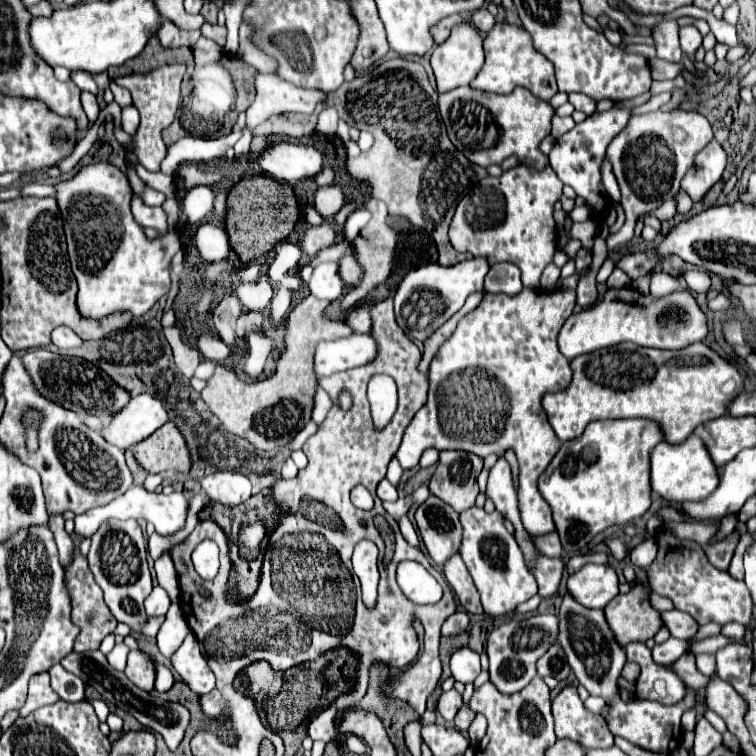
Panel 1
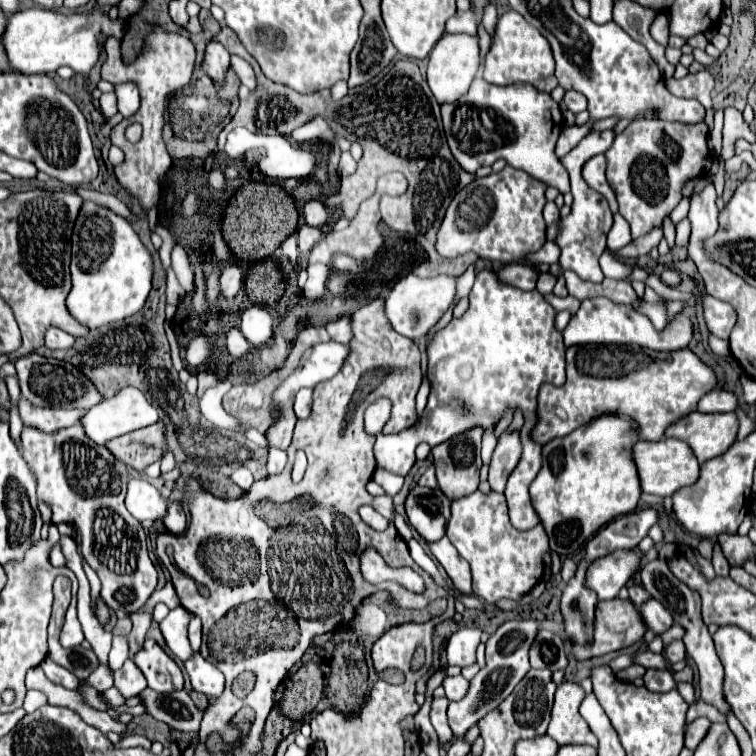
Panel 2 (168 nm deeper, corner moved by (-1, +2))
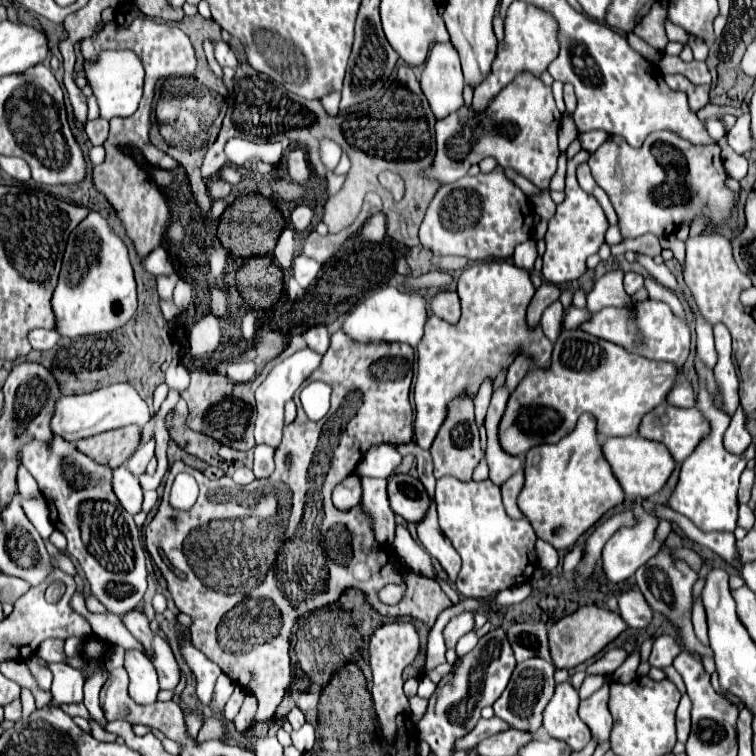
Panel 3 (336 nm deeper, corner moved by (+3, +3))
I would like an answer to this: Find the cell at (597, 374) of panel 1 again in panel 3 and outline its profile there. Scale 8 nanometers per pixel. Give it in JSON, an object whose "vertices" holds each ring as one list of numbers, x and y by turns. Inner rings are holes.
{"vertices":[[562,330,552,352,550,370,530,370,510,394,506,418,500,424,502,446,520,456,546,442,558,442,570,434,580,414,590,412,598,420,600,438,636,436,644,414,660,406,680,376,678,366,630,354,618,344,594,338,582,330]]}

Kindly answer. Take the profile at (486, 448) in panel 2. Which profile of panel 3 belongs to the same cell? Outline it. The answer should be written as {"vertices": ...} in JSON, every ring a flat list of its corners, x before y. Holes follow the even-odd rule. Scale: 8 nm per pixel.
{"vertices":[[486,382,482,386,482,390,478,390,478,396,476,396,476,424,478,426,484,426,484,420,486,420,486,412,488,412,488,406,490,406,490,398,492,398,492,382]]}

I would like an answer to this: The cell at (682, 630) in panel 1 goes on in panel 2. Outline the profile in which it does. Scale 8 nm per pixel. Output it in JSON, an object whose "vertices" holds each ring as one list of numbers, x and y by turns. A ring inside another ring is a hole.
{"vertices":[[648,599,640,605,640,615,642,615,642,621,646,623,646,627,654,633,664,633,666,629,672,627,674,619,672,615,660,605,660,601,654,601,654,599]]}

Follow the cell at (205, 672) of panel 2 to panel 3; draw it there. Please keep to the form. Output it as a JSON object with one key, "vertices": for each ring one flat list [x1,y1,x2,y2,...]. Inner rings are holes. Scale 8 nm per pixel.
{"vertices":[[220,674,214,686,214,706,222,708,226,700,232,696,232,692,234,692,234,682,226,674]]}

